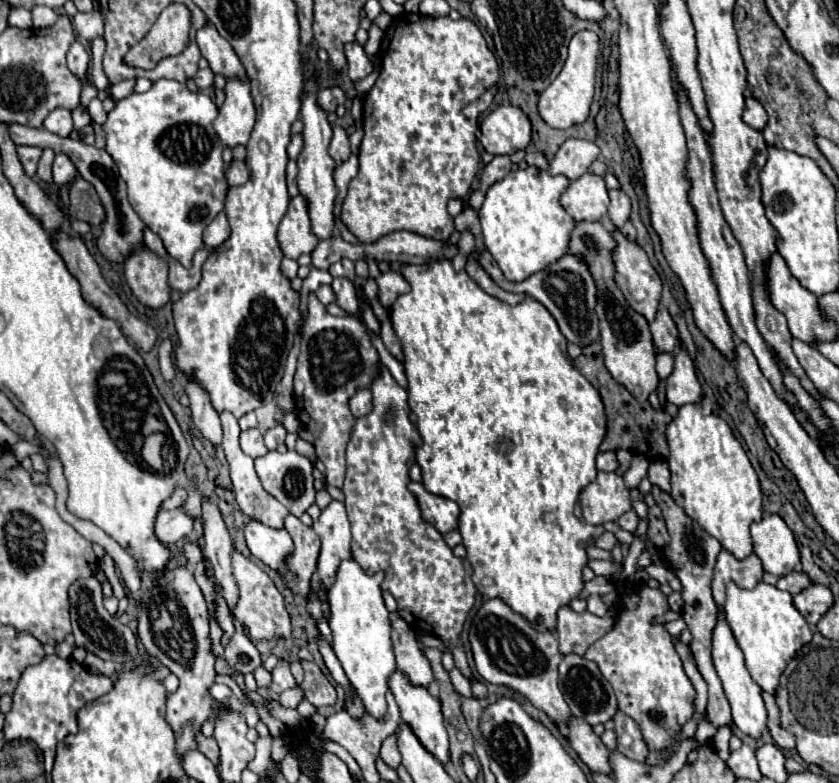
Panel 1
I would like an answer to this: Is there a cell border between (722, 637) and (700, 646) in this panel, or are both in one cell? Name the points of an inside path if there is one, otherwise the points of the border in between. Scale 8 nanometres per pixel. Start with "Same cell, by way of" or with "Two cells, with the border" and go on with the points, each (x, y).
Two cells, with the border (721, 610), (719, 621), (717, 622), (717, 627), (713, 632), (712, 661), (715, 665), (717, 674), (721, 679), (725, 696), (729, 701), (733, 719)

